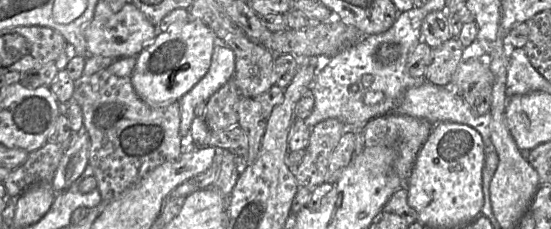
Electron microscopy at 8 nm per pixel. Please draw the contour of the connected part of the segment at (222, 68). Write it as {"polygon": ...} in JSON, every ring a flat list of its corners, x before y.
{"polygon":[[215,46,210,67,202,79,181,99,180,103,180,136,189,134,195,118,194,110,223,87,235,72,235,54,227,46]]}

